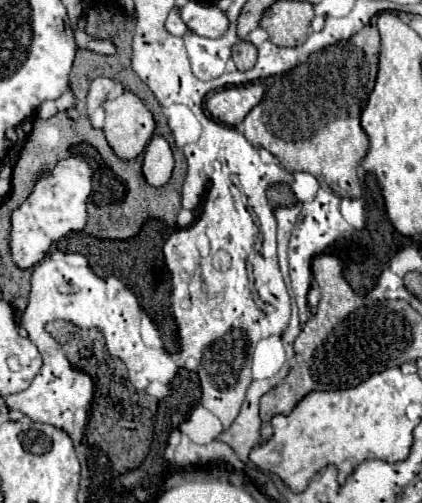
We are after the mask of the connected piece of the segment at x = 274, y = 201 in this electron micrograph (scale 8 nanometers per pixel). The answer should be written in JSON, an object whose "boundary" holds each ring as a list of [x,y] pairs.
{"boundary":[[[286,183],[272,185],[268,189],[268,201],[270,201],[270,205],[274,209],[278,209],[278,207],[292,207],[292,205],[298,203],[296,197],[294,197],[294,193],[292,193],[292,189]]]}

